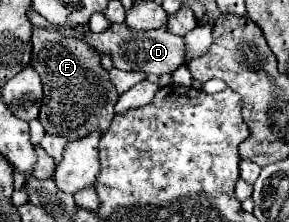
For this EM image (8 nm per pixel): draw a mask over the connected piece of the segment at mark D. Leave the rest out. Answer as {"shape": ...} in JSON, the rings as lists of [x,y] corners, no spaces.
{"shape":[[[112,23],[106,31],[94,33],[90,31],[90,25],[76,25],[74,27],[78,39],[86,41],[92,49],[100,53],[100,57],[110,55],[114,61],[114,67],[122,71],[140,71],[146,75],[172,75],[182,63],[184,63],[184,37],[172,35],[166,27],[154,29],[154,31],[134,31],[126,23],[118,25]]]}

